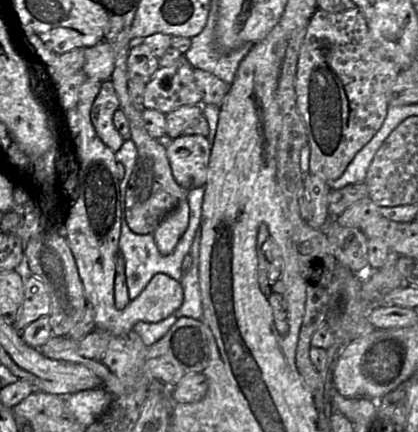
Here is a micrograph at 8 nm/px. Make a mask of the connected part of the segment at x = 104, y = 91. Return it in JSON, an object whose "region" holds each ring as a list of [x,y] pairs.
{"region":[[[106,80],[102,82],[101,89],[92,104],[90,118],[97,136],[114,153],[125,141],[113,124],[113,116],[118,109],[119,100],[113,83]]]}

